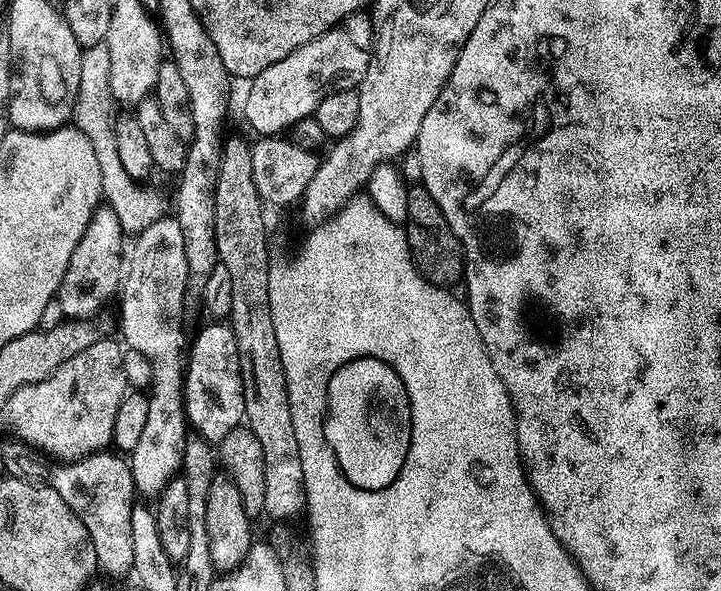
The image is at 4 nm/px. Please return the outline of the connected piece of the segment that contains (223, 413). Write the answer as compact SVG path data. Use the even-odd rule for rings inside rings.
M208 322L204 329L197 334L196 337L191 337L190 347L186 352L186 367L184 369L184 415L187 423L190 425L197 437L201 440L207 440L209 442L218 442L222 438L226 438L226 434L230 434L230 430L241 427L242 421L244 420L244 391L242 390L242 370L240 369L240 363L238 362L238 342L234 342L234 330L227 323L224 322Z

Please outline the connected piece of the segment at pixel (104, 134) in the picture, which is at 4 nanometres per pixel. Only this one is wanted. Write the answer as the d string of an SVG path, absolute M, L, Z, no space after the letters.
M102 44L88 45L92 50L92 60L81 60L81 77L79 79L76 102L73 106L72 117L75 127L80 129L86 138L90 138L90 146L94 146L94 154L98 158L98 170L102 170L103 199L107 207L118 214L120 231L124 234L139 234L146 226L150 226L162 215L160 200L152 192L143 192L143 187L137 186L129 178L126 170L122 170L122 162L118 162L116 136L108 136L108 121L114 116L104 116L104 108L114 108L111 90L104 92L104 84L96 84L96 60L110 60L110 54L104 56L107 46Z

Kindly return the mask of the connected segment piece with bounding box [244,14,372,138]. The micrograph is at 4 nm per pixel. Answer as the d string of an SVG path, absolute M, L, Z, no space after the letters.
M368 14L348 16L326 34L306 42L294 54L266 66L262 74L251 77L244 116L261 137L276 138L295 129L301 120L315 117L318 106L332 92L347 92L364 81L372 61L372 18Z

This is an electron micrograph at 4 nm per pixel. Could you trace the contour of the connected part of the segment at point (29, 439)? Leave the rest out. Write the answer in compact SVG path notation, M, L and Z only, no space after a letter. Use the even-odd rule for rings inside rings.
M98 338L86 350L74 354L50 378L16 390L2 410L15 435L32 447L64 462L105 451L112 444L114 414L129 391L123 372L125 349L112 340Z

